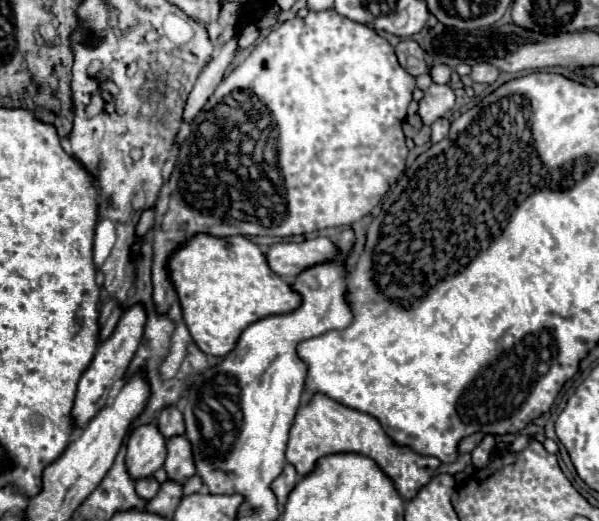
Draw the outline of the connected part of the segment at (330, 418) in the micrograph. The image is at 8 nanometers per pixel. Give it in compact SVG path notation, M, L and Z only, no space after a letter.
M315 392L311 400L305 406L301 406L295 414L295 420L289 430L285 458L295 466L299 476L305 476L313 470L315 462L321 456L337 452L357 452L373 458L379 464L379 468L393 480L397 492L407 500L411 500L417 494L417 490L429 482L433 470L439 466L439 460L435 456L419 456L417 452L411 452L411 448L399 448L399 444L395 444L395 440L391 440L383 432L375 416L367 416L365 412L347 408L331 400L329 396Z

